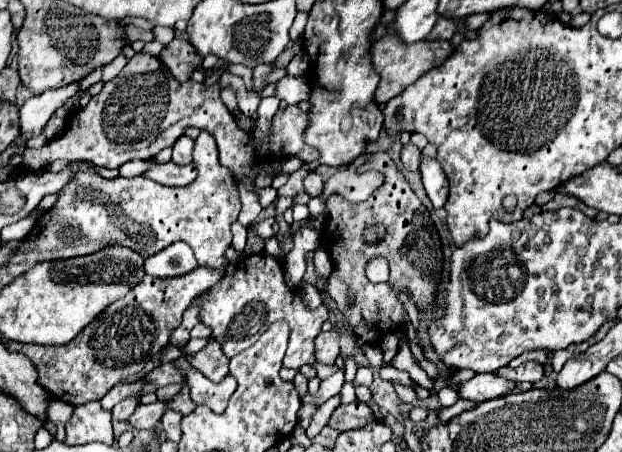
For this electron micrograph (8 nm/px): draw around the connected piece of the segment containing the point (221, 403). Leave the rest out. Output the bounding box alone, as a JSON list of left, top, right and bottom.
[189,371,237,413]

